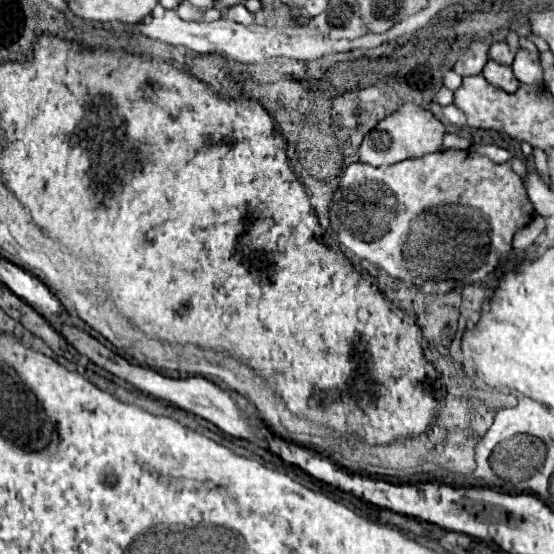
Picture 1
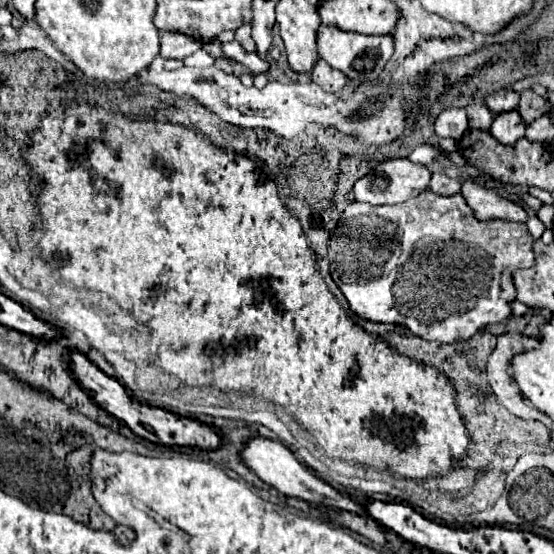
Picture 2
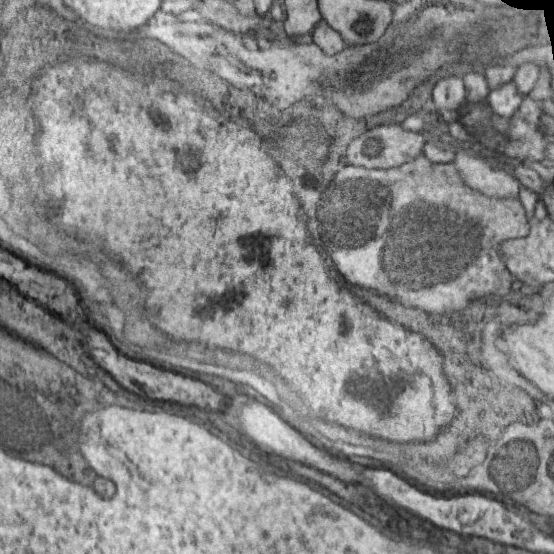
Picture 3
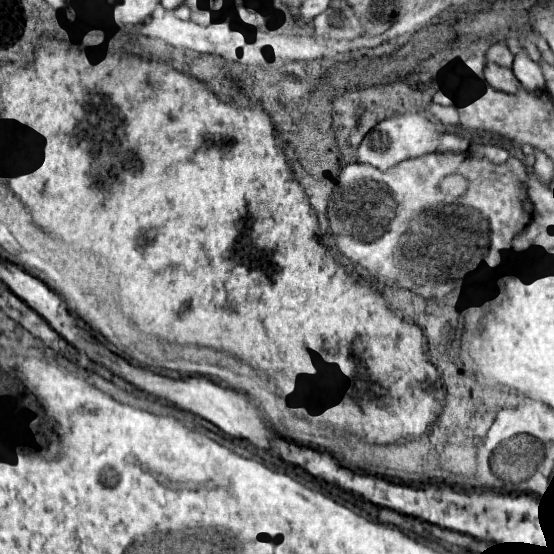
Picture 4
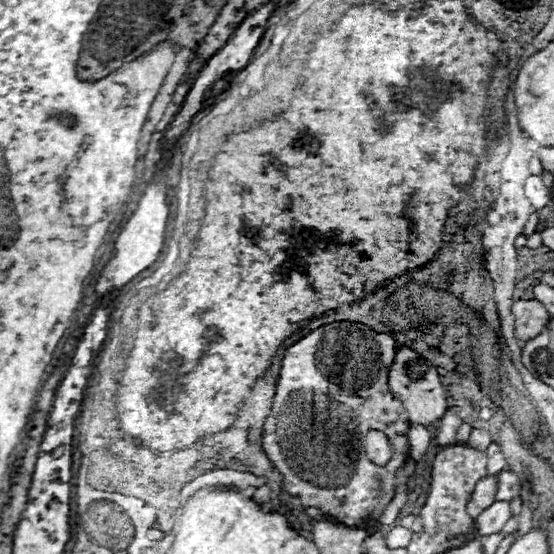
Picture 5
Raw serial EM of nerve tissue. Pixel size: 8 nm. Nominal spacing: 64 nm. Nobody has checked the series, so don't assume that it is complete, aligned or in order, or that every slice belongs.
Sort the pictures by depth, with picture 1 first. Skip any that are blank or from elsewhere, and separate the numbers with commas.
1, 4, 5, 2, 3

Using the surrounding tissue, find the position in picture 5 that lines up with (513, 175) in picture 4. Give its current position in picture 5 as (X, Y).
(392, 507)

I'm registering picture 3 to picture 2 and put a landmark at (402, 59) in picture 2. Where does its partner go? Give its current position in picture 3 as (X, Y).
(403, 24)

